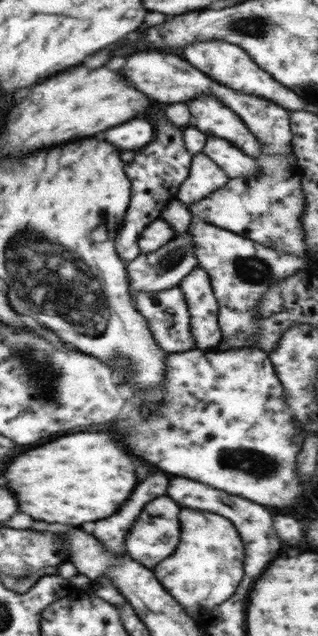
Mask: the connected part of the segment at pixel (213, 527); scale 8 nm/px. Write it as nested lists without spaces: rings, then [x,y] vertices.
[[[184,508],[180,512],[182,538],[172,556],[156,568],[156,578],[163,587],[195,619],[204,619],[204,612],[228,600],[244,578],[244,544],[230,520],[214,512]]]

